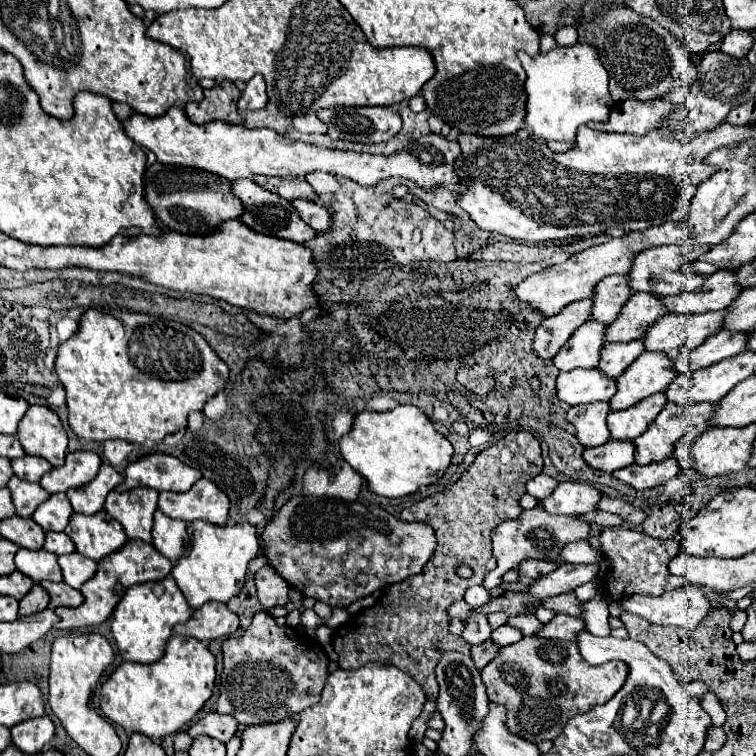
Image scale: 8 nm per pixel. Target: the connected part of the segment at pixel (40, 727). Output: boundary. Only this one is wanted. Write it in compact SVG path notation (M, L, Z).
M44 715L44 717L22 721L22 723L14 725L10 731L12 731L14 745L22 753L36 755L54 737L54 723Z

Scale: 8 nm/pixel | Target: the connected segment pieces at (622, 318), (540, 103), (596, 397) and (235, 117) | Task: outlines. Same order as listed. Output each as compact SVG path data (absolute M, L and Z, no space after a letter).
M632 293L616 321L606 327L606 341L626 343L644 337L644 329L648 329L648 325L652 325L656 317L664 315L660 301L660 297L652 297L648 293Z
M576 43L572 47L556 45L548 53L530 57L520 51L518 59L526 71L526 117L524 125L534 137L544 141L574 143L576 129L590 121L608 121L612 97L608 93L608 71L598 59L598 53L588 43Z
M574 369L556 379L556 397L568 405L608 401L616 393L616 381L596 369Z
M222 81L212 89L204 91L204 99L200 103L186 103L184 111L192 123L244 123L242 115L236 109L236 101L240 99L240 89L232 81Z

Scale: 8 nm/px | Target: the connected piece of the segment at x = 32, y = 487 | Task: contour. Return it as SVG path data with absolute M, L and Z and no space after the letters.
M12 477L8 487L12 491L16 515L20 515L20 517L32 517L36 507L50 497L50 493L44 491L38 483L30 483L30 481L24 481L18 477Z

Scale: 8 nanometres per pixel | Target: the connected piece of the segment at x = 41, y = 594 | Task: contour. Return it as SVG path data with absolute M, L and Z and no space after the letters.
M34 585L34 587L28 591L28 595L20 601L20 611L18 611L18 615L20 615L20 617L28 617L28 615L34 615L34 613L38 613L38 611L44 611L44 609L48 607L48 601L50 601L48 593L46 593L40 585Z

